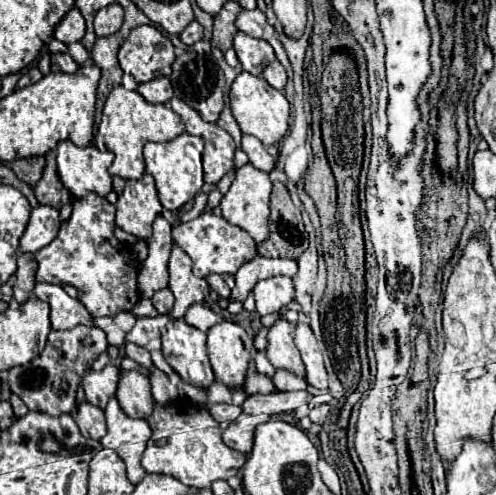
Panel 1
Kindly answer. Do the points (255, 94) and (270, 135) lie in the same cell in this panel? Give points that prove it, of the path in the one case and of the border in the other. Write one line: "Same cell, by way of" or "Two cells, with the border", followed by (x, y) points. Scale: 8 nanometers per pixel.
Same cell, by way of (268, 113)

